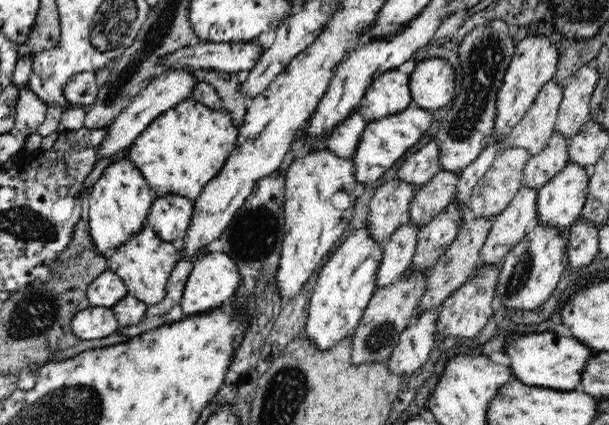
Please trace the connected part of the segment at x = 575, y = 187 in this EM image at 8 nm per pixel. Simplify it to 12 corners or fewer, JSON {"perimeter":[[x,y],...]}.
{"perimeter":[[568,164],[537,191],[536,223],[570,228],[590,172]]}

